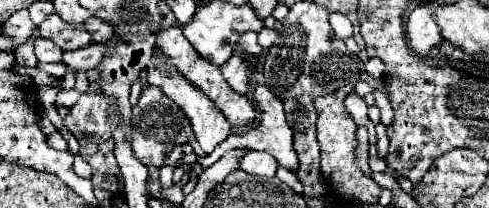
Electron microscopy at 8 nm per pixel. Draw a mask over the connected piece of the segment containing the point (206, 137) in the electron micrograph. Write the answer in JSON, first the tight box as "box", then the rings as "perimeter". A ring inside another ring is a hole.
{"box":[147,50,231,154],"perimeter":[[[155,50],[147,74],[149,74],[149,76],[147,76],[147,84],[161,88],[161,90],[181,108],[181,112],[189,118],[191,130],[193,130],[193,134],[195,134],[195,138],[197,138],[197,142],[199,142],[199,146],[203,148],[205,154],[211,154],[213,148],[219,146],[219,144],[231,134],[229,122],[219,114],[219,110],[211,104],[211,100],[207,100],[207,96],[205,96],[199,88],[191,86],[185,78],[181,78],[181,76],[175,72],[175,68],[171,66],[171,62],[169,62],[161,52]]]}

